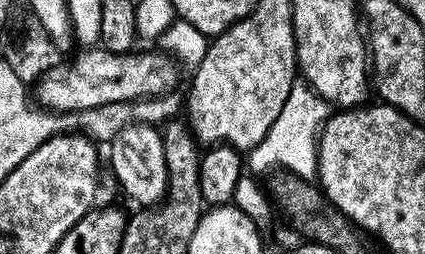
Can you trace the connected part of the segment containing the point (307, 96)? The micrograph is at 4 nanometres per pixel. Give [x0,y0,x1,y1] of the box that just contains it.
[246,82,328,180]

